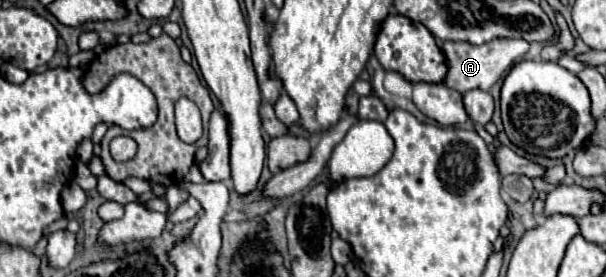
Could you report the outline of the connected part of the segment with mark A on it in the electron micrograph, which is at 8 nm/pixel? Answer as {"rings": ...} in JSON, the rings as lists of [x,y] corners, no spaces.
{"rings":[[[496,38],[483,45],[471,45],[463,41],[443,41],[441,53],[445,55],[447,63],[447,75],[443,79],[443,85],[459,93],[467,93],[471,89],[489,91],[505,71],[509,71],[517,61],[523,59],[529,48],[530,44],[524,39]]]}

